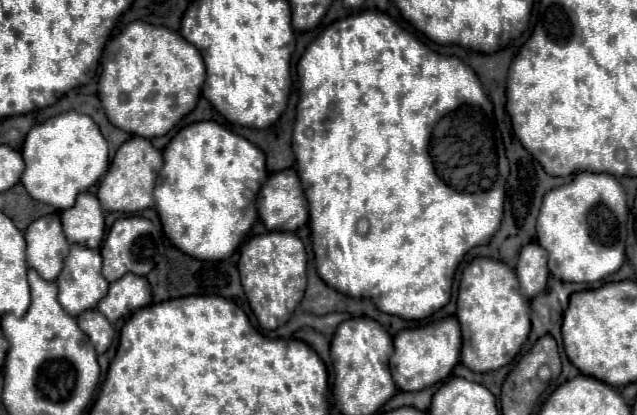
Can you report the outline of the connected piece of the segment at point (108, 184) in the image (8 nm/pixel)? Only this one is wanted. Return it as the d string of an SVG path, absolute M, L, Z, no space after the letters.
M134 136L128 142L124 142L110 164L106 178L102 178L102 182L98 184L98 200L102 208L106 212L126 212L126 214L150 208L154 204L152 190L156 184L156 176L162 168L162 162L164 160L162 160L160 150L156 150L150 144L150 140Z

